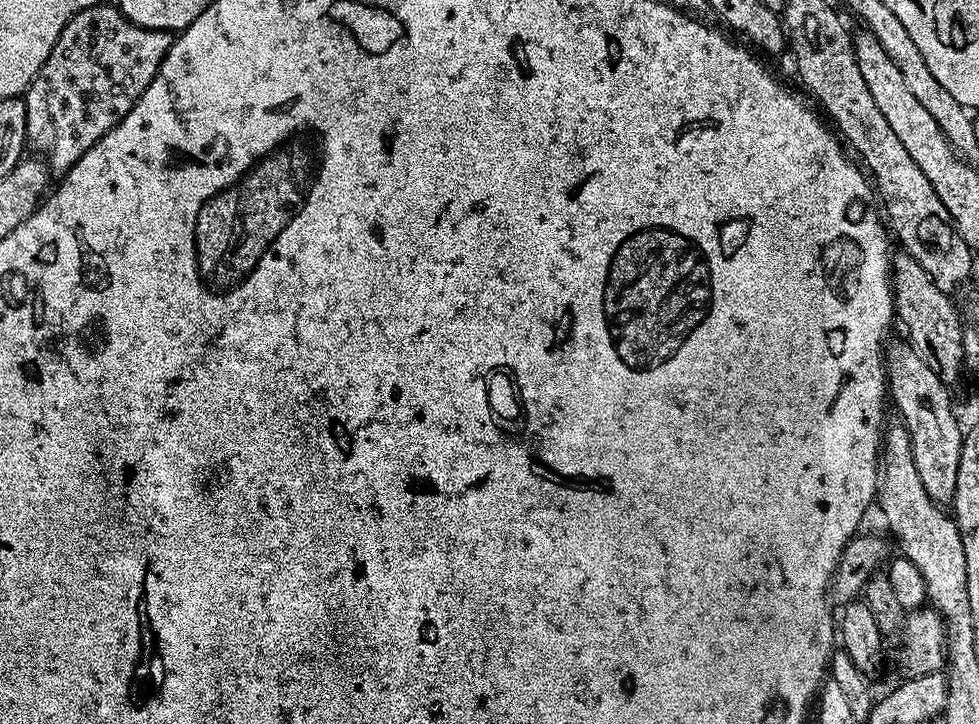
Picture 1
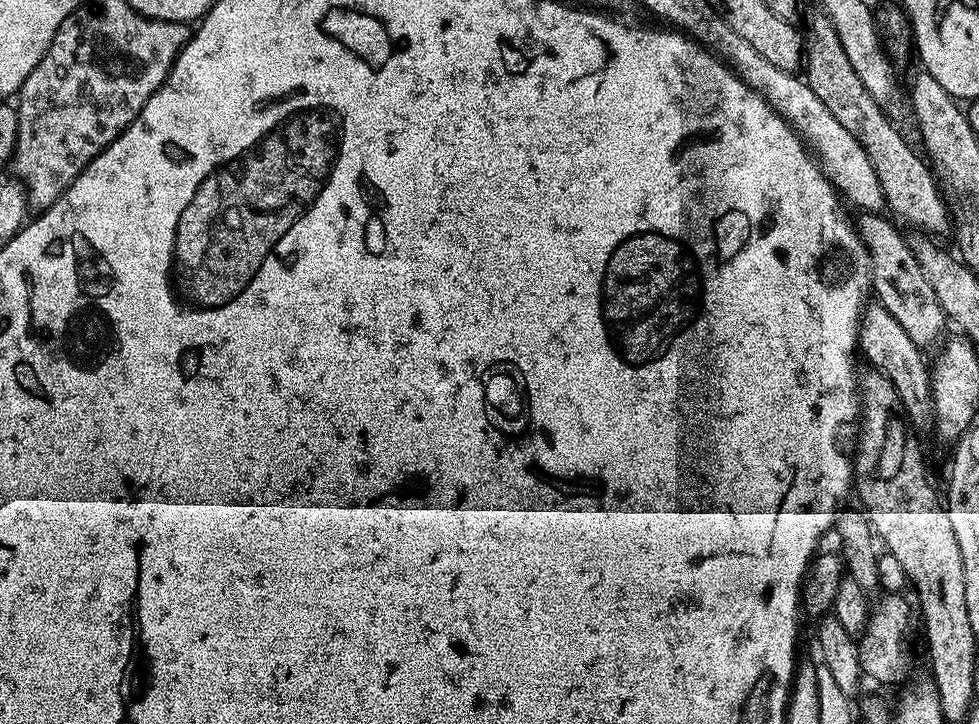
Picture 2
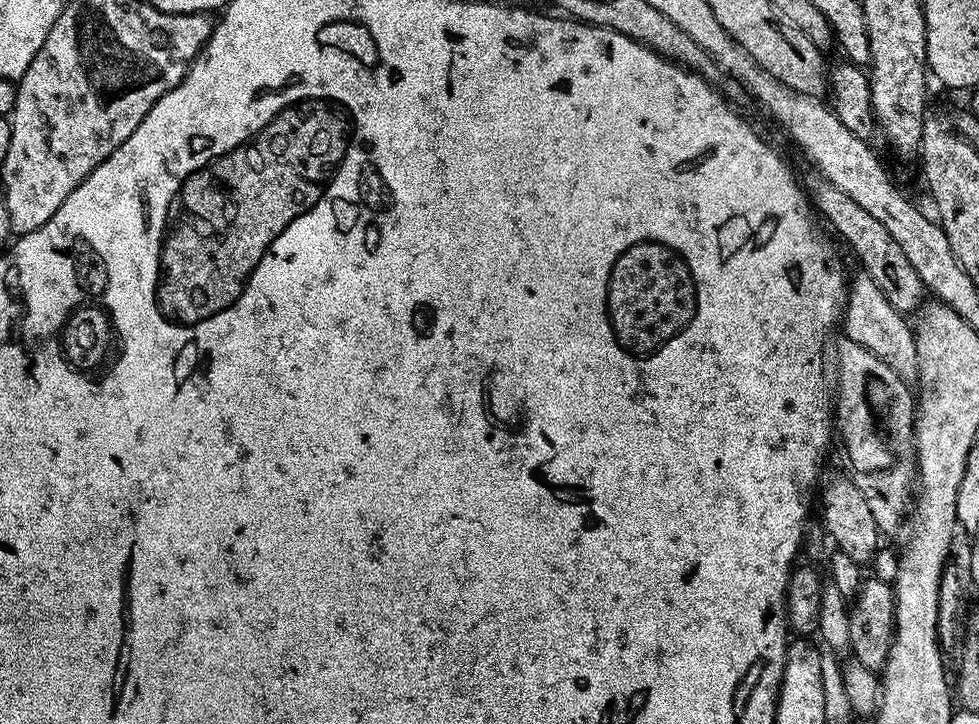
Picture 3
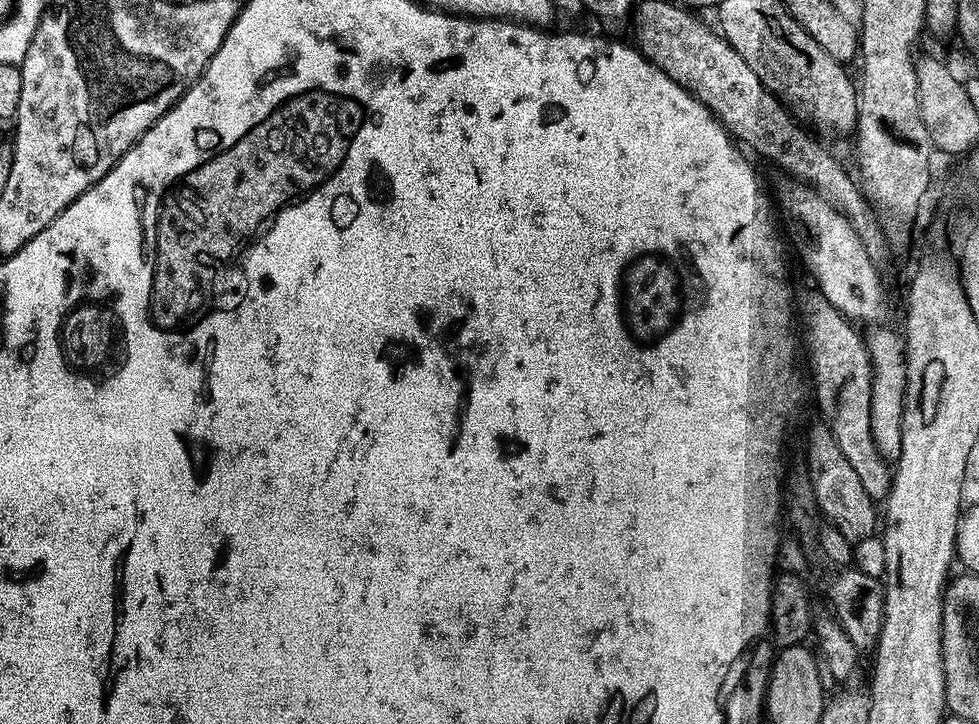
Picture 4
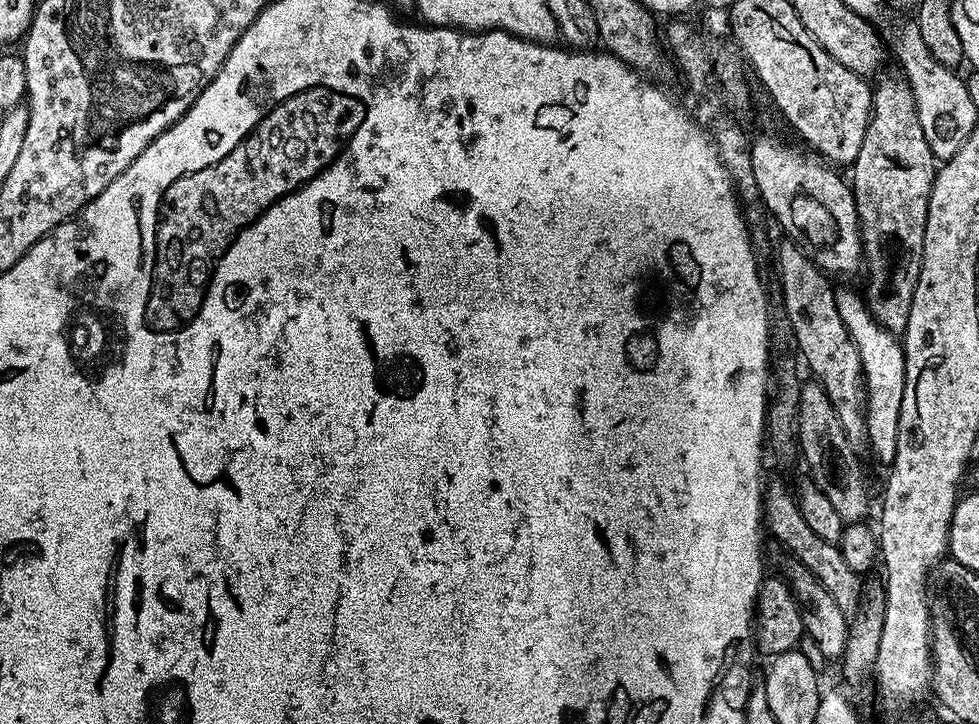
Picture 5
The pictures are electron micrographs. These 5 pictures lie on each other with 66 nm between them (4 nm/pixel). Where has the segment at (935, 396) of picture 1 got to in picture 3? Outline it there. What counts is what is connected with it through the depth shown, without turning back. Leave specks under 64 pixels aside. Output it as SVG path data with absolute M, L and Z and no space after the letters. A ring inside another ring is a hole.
M857 274L851 277L846 288L846 299L842 309L843 335L847 339L858 342L858 346L866 346L870 354L882 358L894 374L898 374L904 380L915 381L918 374L918 350L916 349L916 333L913 325L906 321L905 313L894 310L890 302L886 302L886 294L874 286L874 282L868 276Z

